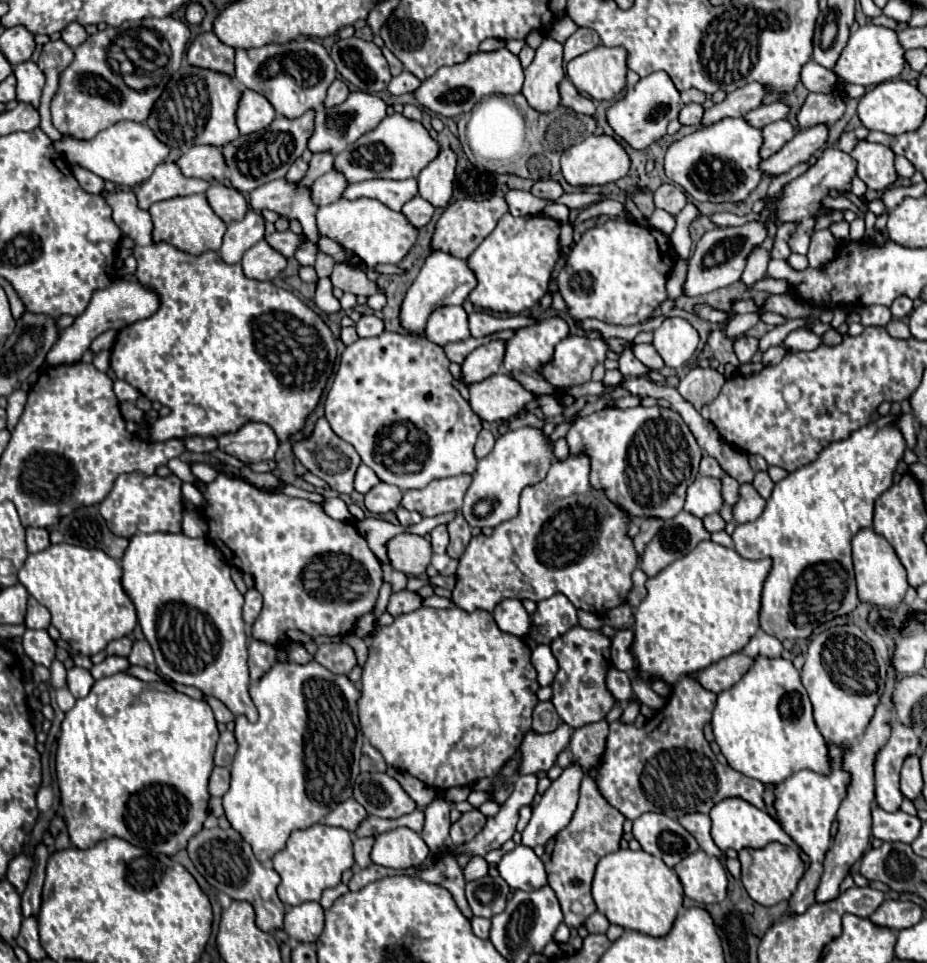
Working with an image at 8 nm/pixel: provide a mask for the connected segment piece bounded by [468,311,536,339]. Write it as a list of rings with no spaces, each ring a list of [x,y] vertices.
[[[474,311],[468,315],[470,321],[470,333],[472,337],[480,339],[484,335],[496,333],[496,331],[504,331],[504,329],[518,329],[518,327],[526,327],[526,325],[533,325],[536,320],[528,313],[526,315],[512,315],[512,317],[494,317],[486,311]]]

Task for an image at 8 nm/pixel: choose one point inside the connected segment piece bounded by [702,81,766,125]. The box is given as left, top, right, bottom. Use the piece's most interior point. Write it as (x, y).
(737, 104)

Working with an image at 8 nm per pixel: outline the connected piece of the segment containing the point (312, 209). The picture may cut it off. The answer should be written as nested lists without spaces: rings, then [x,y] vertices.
[[[276,179],[276,181],[270,181],[254,189],[250,193],[250,205],[256,211],[270,209],[282,217],[300,221],[306,239],[318,247],[318,241],[320,241],[318,229],[316,229],[316,209],[318,207],[314,205],[308,187],[302,187],[286,179]]]

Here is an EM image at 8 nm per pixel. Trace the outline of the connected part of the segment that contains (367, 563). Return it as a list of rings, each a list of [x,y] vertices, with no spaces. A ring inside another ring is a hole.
[[[218,473],[212,483],[196,483],[196,487],[206,501],[202,513],[208,523],[208,539],[216,543],[218,549],[222,543],[230,551],[230,563],[240,571],[250,573],[256,589],[264,597],[264,609],[252,625],[252,637],[272,643],[276,647],[278,660],[289,660],[286,649],[278,648],[286,639],[288,629],[298,629],[312,637],[338,635],[338,613],[344,613],[340,631],[344,635],[354,629],[354,623],[360,615],[374,609],[382,585],[382,567],[352,523],[332,519],[320,505],[306,499],[294,499],[278,491],[262,491],[240,477],[228,477],[224,473]]]

